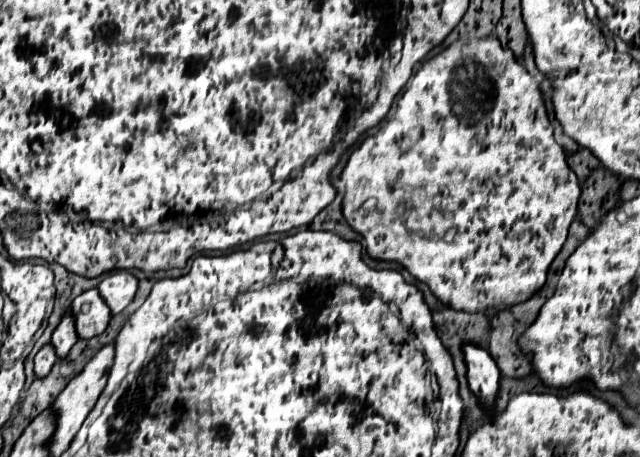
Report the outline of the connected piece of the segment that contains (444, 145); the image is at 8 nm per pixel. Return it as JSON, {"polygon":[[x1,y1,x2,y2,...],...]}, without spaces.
{"polygon":[[496,36,472,38,472,40,460,38,460,40,452,42,448,48,444,48,440,54,436,54,434,58,424,62,418,68,418,72,412,76,402,98,398,100,396,112,386,120,386,124,382,124,378,128,378,132,374,136,366,136,360,142,360,146,356,150,352,150,348,164,344,166,340,178,344,180,344,200,342,200,344,218,352,226,354,232,364,236,364,248,366,248,368,256,374,260,402,264,416,280,428,284,430,292,442,304,450,306,452,310,464,310,464,312,486,312,490,308,506,310,512,304,520,304,520,302,526,302,528,298,532,298,532,294,536,294,544,286,548,268,550,268,552,260,556,258,556,254,560,252,562,244,566,242,568,228,576,216,576,206,578,206,578,198,580,198,578,178,570,170,570,166,566,164,564,148,554,140,554,128,550,126,548,112,544,106,544,96,542,96,538,82,516,60,512,50,508,50,500,44,500,40]]}

